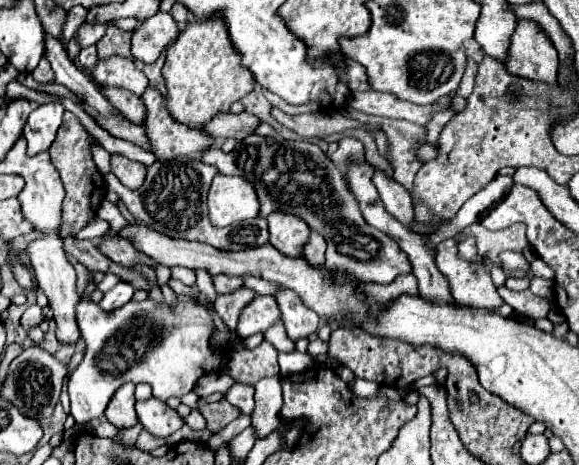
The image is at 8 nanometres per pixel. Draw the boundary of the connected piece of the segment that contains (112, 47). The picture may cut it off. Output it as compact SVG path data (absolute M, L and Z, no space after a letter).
M109 21L105 37L95 45L99 59L121 55L121 57L127 57L127 59L139 63L139 59L135 59L131 55L131 37L133 37L133 31L123 31L113 21Z

